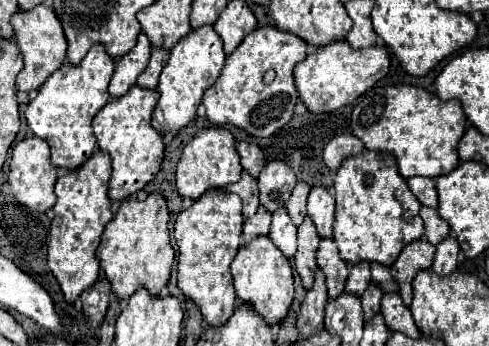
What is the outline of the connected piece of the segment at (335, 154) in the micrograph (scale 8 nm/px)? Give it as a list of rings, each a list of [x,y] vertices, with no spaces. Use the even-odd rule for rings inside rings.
[[[341,134],[341,136],[335,136],[335,138],[329,140],[329,144],[323,150],[323,160],[325,160],[327,168],[331,172],[335,172],[345,158],[361,154],[363,148],[365,146],[363,146],[363,142],[357,136],[353,136],[353,134]]]

